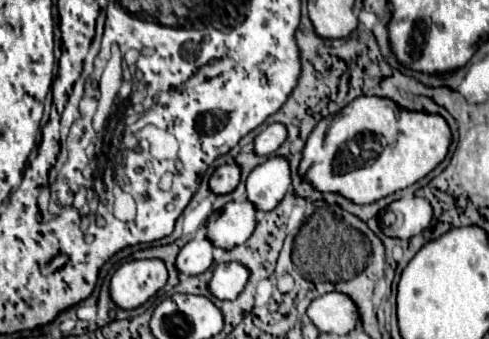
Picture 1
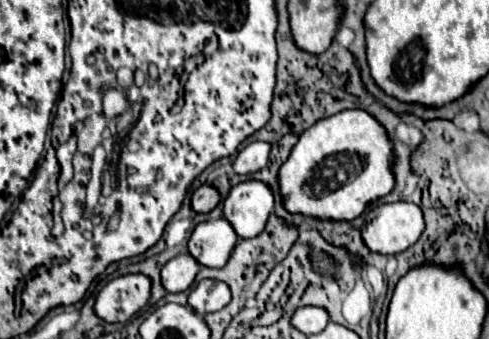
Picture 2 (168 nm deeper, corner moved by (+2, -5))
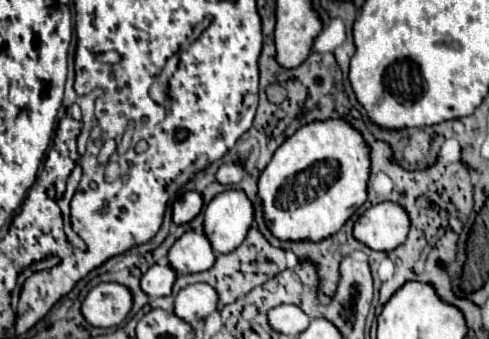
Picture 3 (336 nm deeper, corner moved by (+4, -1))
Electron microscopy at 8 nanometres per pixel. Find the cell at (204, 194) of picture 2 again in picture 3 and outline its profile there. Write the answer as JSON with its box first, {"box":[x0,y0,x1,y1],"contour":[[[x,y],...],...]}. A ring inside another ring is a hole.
{"box":[173,192,203,224],"contour":[[[185,192],[183,196],[179,196],[173,204],[173,222],[175,224],[187,224],[191,222],[203,208],[203,200],[197,192]]]}

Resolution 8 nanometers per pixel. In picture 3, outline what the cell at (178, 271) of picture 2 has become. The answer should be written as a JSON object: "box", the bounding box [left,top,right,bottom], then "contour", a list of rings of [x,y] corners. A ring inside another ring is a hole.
{"box":[139,264,175,298],"contour":[[[153,264],[141,276],[139,286],[149,298],[153,298],[153,296],[169,296],[173,282],[175,282],[175,272],[167,264]]]}

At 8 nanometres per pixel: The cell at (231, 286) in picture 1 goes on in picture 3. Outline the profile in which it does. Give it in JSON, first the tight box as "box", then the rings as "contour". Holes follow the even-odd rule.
{"box":[173,284,217,322],"contour":[[[189,284],[177,296],[173,312],[185,322],[205,320],[217,308],[217,292],[209,284]]]}

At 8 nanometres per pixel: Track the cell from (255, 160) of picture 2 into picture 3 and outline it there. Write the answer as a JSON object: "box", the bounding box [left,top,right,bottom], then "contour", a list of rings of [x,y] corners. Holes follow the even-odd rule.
{"box":[215,164,245,184],"contour":[[[223,164],[217,170],[215,182],[219,182],[219,184],[237,184],[243,178],[243,174],[245,172],[243,172],[243,168],[239,164]]]}

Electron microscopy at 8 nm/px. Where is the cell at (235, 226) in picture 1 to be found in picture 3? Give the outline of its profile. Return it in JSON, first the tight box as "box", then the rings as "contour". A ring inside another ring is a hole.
{"box":[167,230,215,272],"contour":[[[187,230],[167,254],[169,266],[177,272],[203,272],[215,264],[215,252],[203,232]]]}

